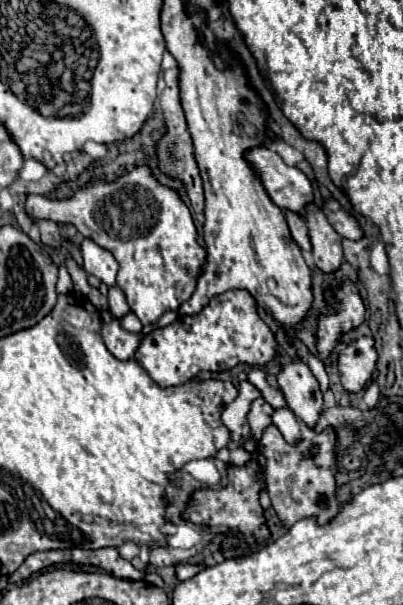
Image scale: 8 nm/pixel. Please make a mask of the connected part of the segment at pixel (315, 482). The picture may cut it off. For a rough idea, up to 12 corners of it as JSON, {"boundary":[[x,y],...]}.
{"boundary":[[329,431],[261,437],[267,491],[285,527],[337,515]]}

